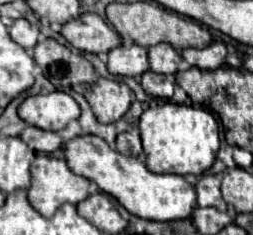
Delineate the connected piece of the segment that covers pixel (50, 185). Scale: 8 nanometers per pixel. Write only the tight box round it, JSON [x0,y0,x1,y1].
[27,155,89,217]

